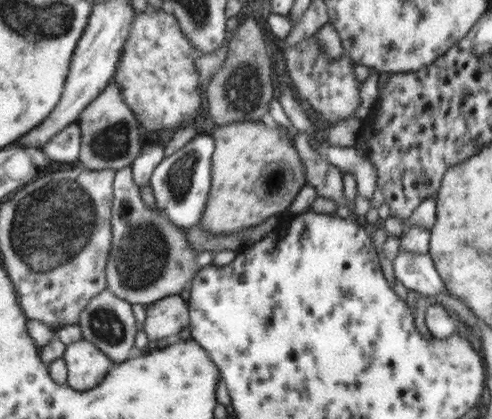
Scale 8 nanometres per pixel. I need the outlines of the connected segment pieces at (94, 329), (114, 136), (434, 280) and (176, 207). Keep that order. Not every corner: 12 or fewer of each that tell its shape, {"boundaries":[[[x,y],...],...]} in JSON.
{"boundaries":[[[104,290],[77,326],[113,363],[137,334],[131,306]],[[111,82],[76,122],[81,166],[119,170],[140,153],[131,108]],[[398,251],[391,264],[406,290],[447,292],[429,253]],[[195,135],[163,158],[149,185],[155,208],[197,226],[215,143]]]}

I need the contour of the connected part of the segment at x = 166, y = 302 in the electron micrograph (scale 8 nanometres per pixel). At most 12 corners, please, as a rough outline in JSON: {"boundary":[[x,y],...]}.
{"boundary":[[177,294],[145,307],[143,332],[160,340],[187,328]]}

